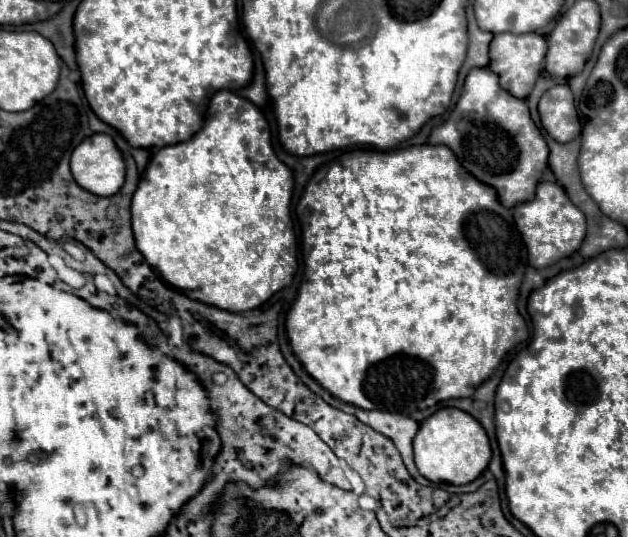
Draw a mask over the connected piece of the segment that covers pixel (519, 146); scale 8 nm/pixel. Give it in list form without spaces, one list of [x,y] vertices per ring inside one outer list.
[[[488,68],[470,70],[450,118],[432,130],[428,144],[448,146],[456,154],[456,158],[460,158],[460,164],[470,174],[474,174],[476,178],[480,178],[480,182],[490,184],[496,190],[500,204],[506,208],[512,208],[512,206],[516,206],[516,202],[526,202],[528,198],[532,198],[532,190],[536,188],[536,184],[548,164],[548,146],[546,146],[538,126],[530,118],[526,102],[520,98],[514,98],[504,88],[500,88],[496,74],[492,74],[492,70],[488,70]]]

